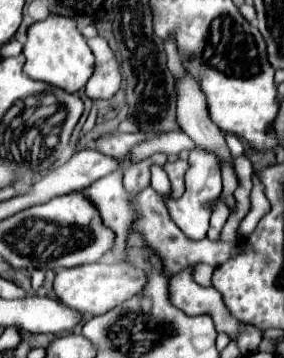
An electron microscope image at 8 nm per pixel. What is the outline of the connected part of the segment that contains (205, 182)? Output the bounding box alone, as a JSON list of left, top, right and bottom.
[165,147,221,241]

